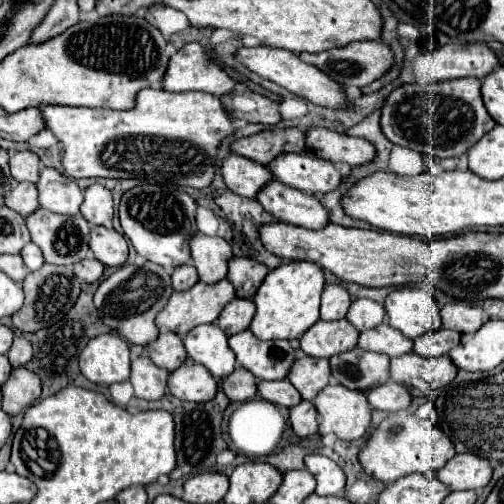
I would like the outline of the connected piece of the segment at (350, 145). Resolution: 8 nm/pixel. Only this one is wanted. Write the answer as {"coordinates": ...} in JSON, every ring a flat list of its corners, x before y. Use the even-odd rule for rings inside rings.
{"coordinates":[[327,128,307,130,307,150,329,162,343,162,349,166,371,164,377,156,375,146,363,138,353,138]]}

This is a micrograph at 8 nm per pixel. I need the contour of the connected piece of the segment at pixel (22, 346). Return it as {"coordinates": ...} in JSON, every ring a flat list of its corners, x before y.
{"coordinates":[[15,336,13,338,13,344,11,344,11,350,7,352,7,358,11,362,11,366,25,366,33,356,33,348,31,348,31,342,27,342,25,338,19,338]]}

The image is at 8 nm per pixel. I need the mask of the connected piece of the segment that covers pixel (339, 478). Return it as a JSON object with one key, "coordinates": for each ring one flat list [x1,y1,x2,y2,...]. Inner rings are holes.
{"coordinates":[[307,454,305,466,317,480,315,492,319,496,341,496,343,494,345,474,333,460,329,460,327,456,321,456,321,454]]}

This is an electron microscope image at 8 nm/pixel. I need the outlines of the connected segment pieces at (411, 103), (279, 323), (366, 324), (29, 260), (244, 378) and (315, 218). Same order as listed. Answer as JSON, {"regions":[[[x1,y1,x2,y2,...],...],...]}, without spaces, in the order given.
{"regions":[[[457,78,435,84,403,84,389,94,383,106,383,134,397,146,411,148,435,158,463,156,467,150,493,130,495,120,487,114,481,100,481,80]],[[289,262,281,264,265,276,259,290,253,296,257,306,255,316,249,324,251,332,259,340,293,340,301,338,307,328,319,320,319,300,325,288,323,270,313,262]],[[357,298,351,302,347,316,345,316,357,330,369,330,373,326,379,326,385,320,383,304,367,298]],[[29,242,29,244,21,250,21,258,23,258,23,262,25,262,25,266,27,266,29,270,39,270,39,268,45,264,41,250,39,250,33,242]],[[235,368,223,380,223,392,231,402,245,402,257,396,257,378,243,368]],[[277,180,267,184,259,192,257,200,269,214,287,224,299,224,309,230,319,230,329,222,329,212,317,200,317,196,295,190]]]}

